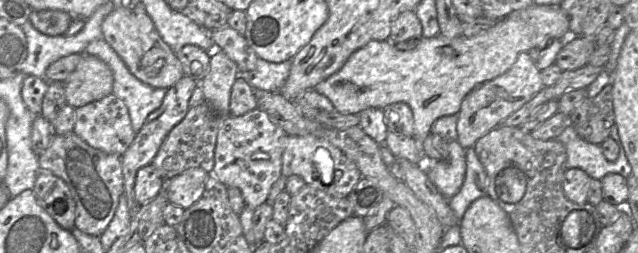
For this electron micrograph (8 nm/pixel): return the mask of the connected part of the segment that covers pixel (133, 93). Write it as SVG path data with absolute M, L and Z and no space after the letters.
M104 38L92 41L83 54L96 56L110 67L112 92L125 102L133 130L137 133L148 115L160 107L168 89L154 88L140 81Z

